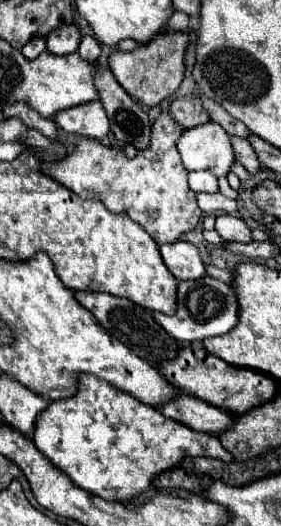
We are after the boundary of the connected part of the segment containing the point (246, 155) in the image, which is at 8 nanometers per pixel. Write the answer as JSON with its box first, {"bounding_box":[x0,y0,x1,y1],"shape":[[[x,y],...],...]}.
{"bounding_box":[232,137,262,173],"shape":[[[232,137],[232,147],[234,147],[234,155],[236,155],[236,161],[242,163],[250,173],[258,173],[262,171],[262,163],[258,161],[252,145],[248,139],[240,139],[240,137]]]}

